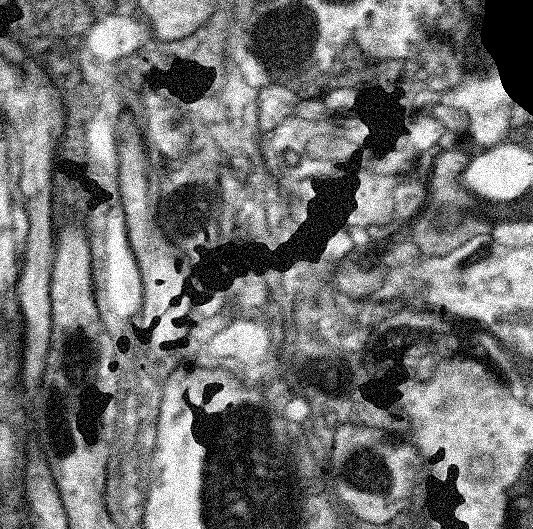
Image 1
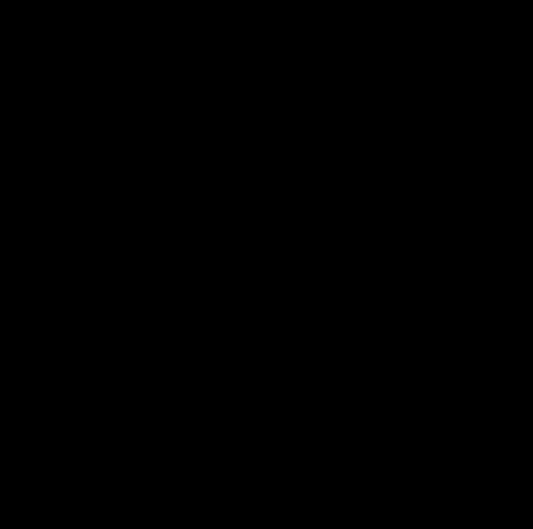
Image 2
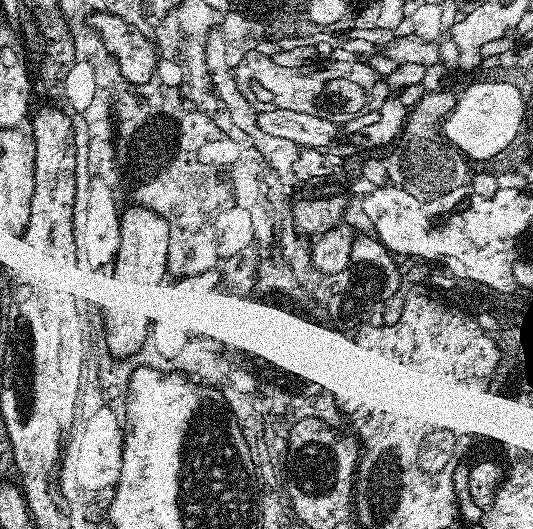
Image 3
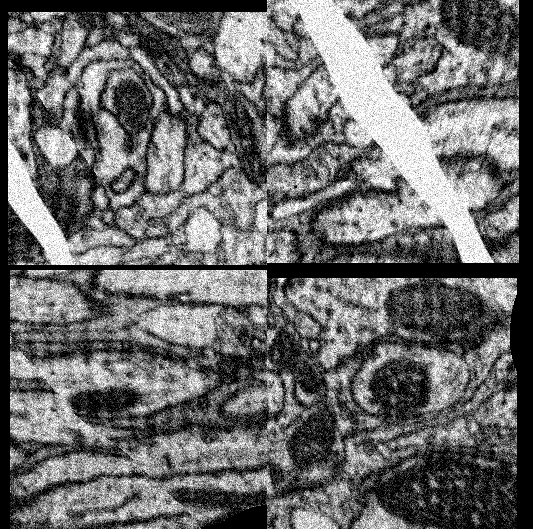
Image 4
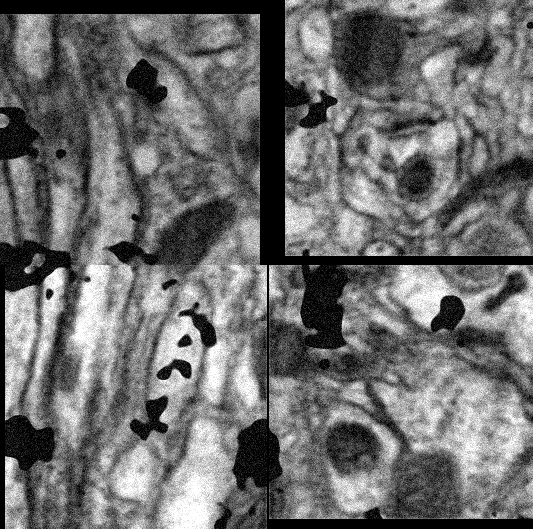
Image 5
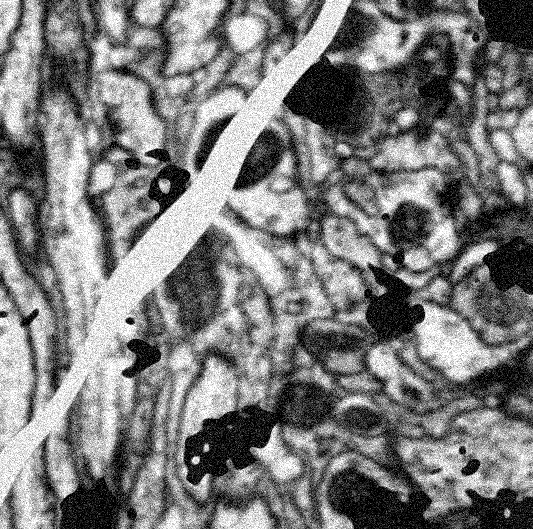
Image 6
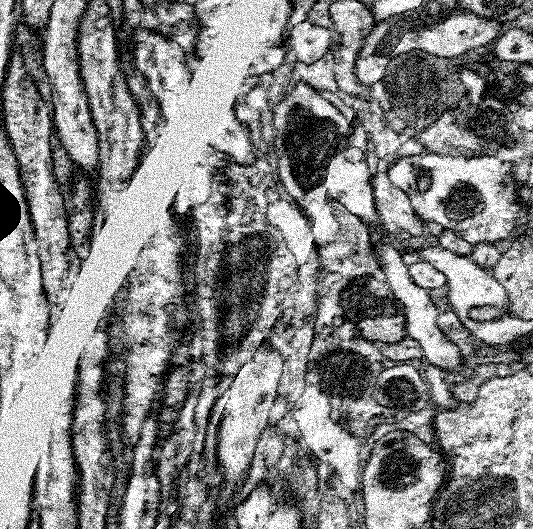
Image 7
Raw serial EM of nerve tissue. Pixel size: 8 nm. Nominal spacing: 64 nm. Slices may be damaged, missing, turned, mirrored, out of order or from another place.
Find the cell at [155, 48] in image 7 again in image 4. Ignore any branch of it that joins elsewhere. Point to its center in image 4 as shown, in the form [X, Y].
[312, 101]

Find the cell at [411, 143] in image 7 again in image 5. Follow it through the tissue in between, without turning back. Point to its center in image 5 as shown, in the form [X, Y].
[384, 120]

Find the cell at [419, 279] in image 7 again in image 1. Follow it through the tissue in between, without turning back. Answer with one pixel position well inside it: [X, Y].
[336, 246]

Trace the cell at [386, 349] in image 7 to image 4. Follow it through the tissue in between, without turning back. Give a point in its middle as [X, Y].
[271, 385]

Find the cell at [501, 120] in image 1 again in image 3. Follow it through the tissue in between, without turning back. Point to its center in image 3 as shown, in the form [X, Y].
[498, 18]

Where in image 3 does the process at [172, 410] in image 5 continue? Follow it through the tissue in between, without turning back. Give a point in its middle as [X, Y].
[140, 267]

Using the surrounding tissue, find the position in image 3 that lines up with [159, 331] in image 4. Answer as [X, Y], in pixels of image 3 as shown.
[90, 434]

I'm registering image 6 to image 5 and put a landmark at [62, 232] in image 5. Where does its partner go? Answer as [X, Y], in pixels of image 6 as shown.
[32, 245]

